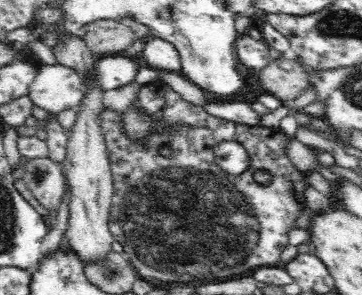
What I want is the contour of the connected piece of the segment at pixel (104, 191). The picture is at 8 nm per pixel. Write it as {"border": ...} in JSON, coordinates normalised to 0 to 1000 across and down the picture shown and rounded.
{"border":[[[257,305],[215,363],[215,397],[188,444],[188,485],[177,546],[191,644],[180,803],[218,885],[238,905],[249,892],[282,892],[309,854],[318,807],[304,786],[304,722],[312,685],[312,607],[304,576],[298,498],[282,451],[276,390],[282,315]]]}

